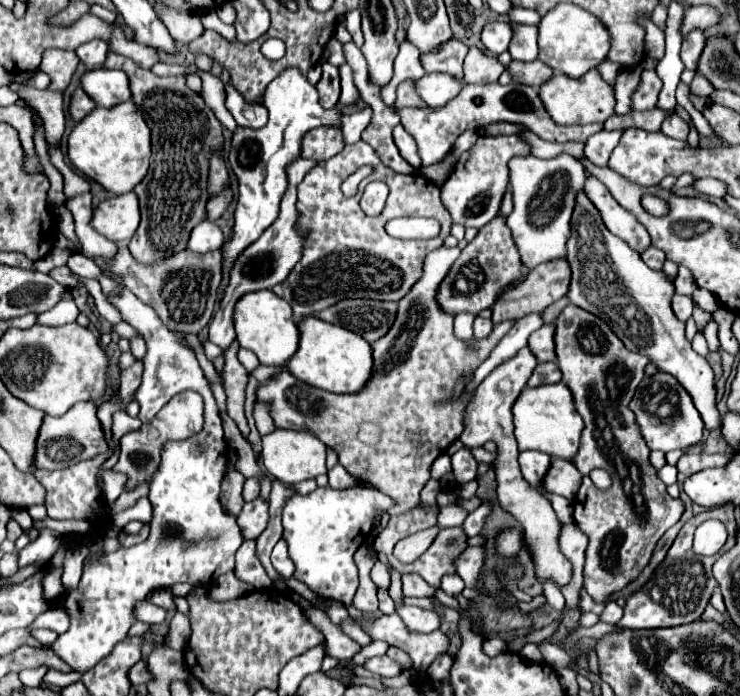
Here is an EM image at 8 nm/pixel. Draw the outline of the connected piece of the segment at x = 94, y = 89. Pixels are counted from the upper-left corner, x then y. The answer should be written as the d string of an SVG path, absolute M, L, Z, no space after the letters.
M96 68L82 76L82 88L86 94L104 108L112 108L118 102L126 102L132 98L128 78L122 70Z

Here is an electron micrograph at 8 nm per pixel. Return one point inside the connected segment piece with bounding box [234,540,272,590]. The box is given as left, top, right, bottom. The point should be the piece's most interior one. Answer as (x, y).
(248, 569)

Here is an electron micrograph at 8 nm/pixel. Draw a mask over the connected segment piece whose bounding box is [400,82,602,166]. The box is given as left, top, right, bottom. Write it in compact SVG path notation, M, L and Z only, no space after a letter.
M498 82L484 84L484 86L472 86L468 84L462 94L458 94L454 100L450 100L446 106L440 108L402 108L400 110L402 126L406 132L416 140L418 154L422 156L422 166L432 166L450 152L456 138L472 128L482 128L482 124L490 122L512 122L528 126L534 134L548 142L586 142L588 136L602 130L602 124L586 124L586 126L560 126L556 124L546 108L542 106L542 100L532 86L524 86L518 82L510 82L506 86L500 86Z

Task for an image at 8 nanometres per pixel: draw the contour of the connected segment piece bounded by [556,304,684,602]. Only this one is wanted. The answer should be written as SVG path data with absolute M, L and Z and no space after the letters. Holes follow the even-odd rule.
M574 304L562 310L556 326L556 356L562 382L570 388L576 410L584 420L580 450L574 458L582 474L582 486L576 494L576 504L582 508L574 508L574 522L588 536L584 590L594 602L606 602L614 592L624 590L638 578L660 536L680 520L684 504L670 500L666 484L656 476L648 460L650 448L628 406L650 358L626 350L606 322ZM594 468L606 468L612 474L614 484L608 492L600 492L588 478Z

